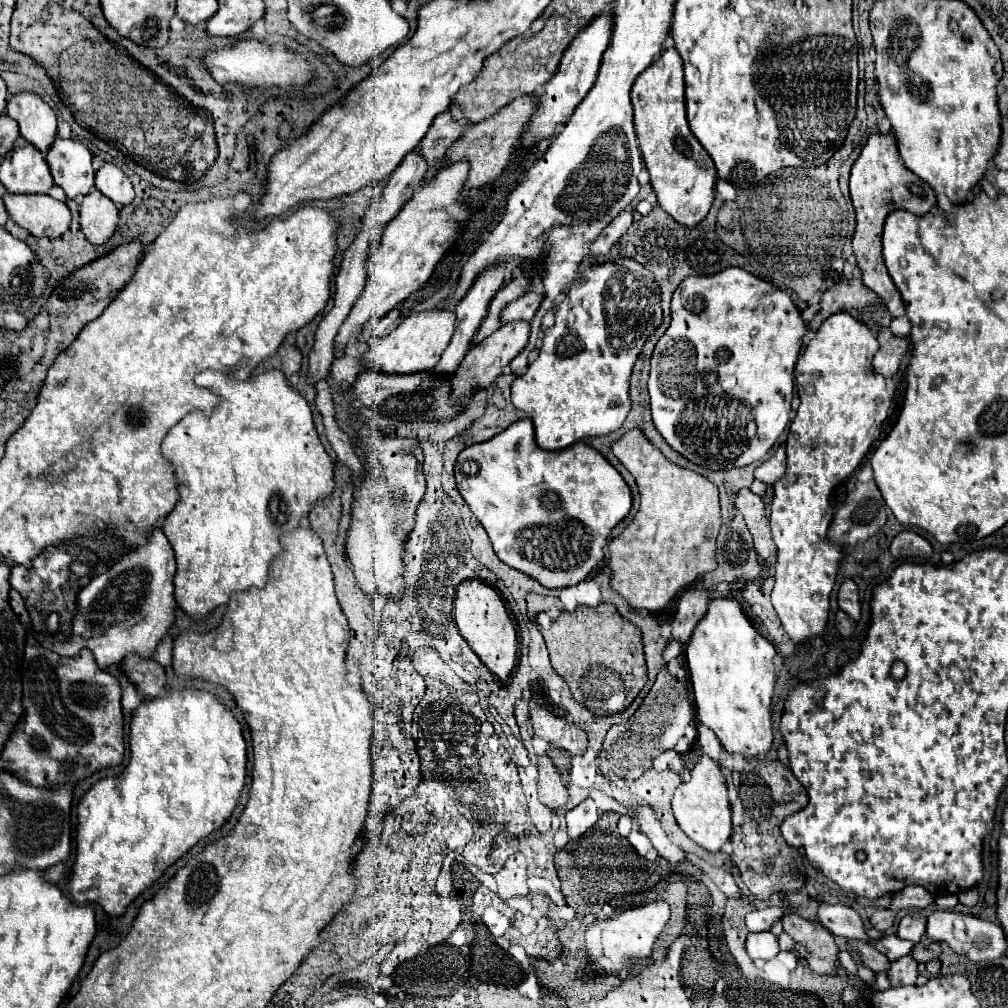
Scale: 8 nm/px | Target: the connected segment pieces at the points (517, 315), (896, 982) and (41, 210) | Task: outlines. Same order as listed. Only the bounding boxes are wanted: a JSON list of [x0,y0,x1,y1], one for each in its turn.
[[500,291,542,325],[888,955,918,987],[4,195,70,239]]

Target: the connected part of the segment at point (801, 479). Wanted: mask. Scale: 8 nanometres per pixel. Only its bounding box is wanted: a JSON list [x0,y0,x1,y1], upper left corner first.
[770,313,892,643]

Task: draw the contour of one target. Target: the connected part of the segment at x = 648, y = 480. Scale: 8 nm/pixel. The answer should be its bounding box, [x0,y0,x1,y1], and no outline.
[608,429,722,613]

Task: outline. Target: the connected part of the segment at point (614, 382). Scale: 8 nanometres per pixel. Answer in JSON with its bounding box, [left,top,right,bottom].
[512,257,660,451]

